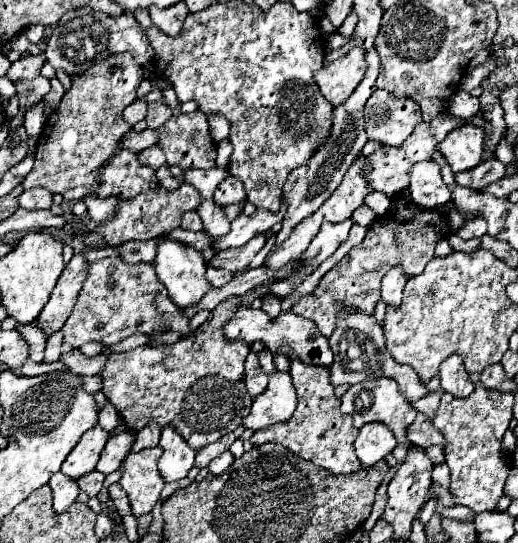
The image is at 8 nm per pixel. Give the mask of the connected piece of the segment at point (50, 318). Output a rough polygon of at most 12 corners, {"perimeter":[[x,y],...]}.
{"perimeter":[[83,253],[65,265],[37,327],[47,337],[65,325],[85,281]]}

